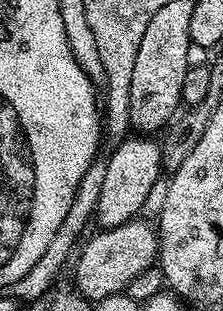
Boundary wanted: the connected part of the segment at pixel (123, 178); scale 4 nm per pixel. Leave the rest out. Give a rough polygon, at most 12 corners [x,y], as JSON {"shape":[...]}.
{"shape":[[126,137],[106,160],[95,223],[138,218],[163,175],[160,142]]}

